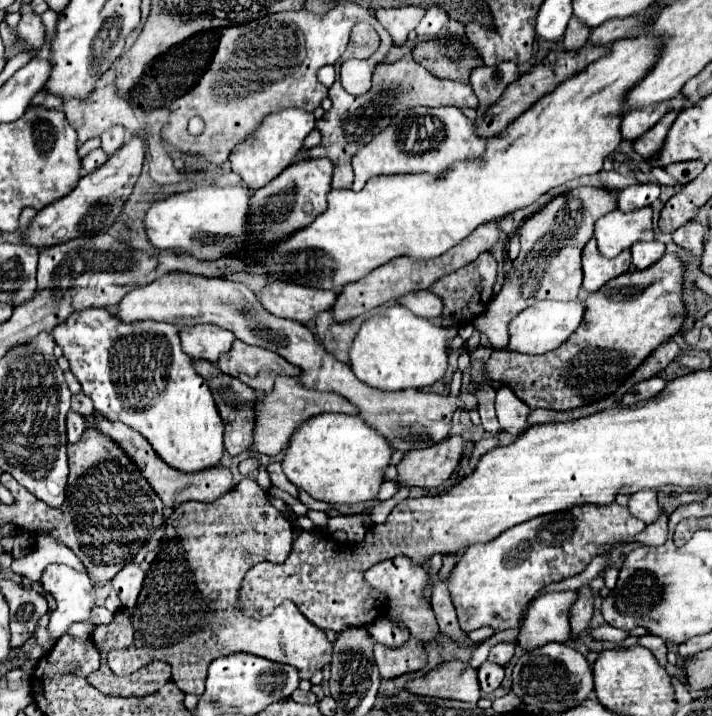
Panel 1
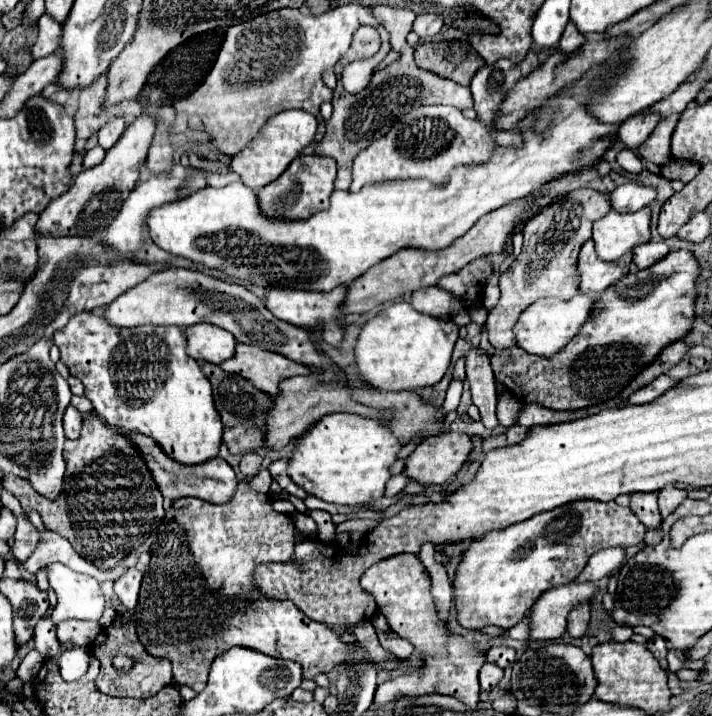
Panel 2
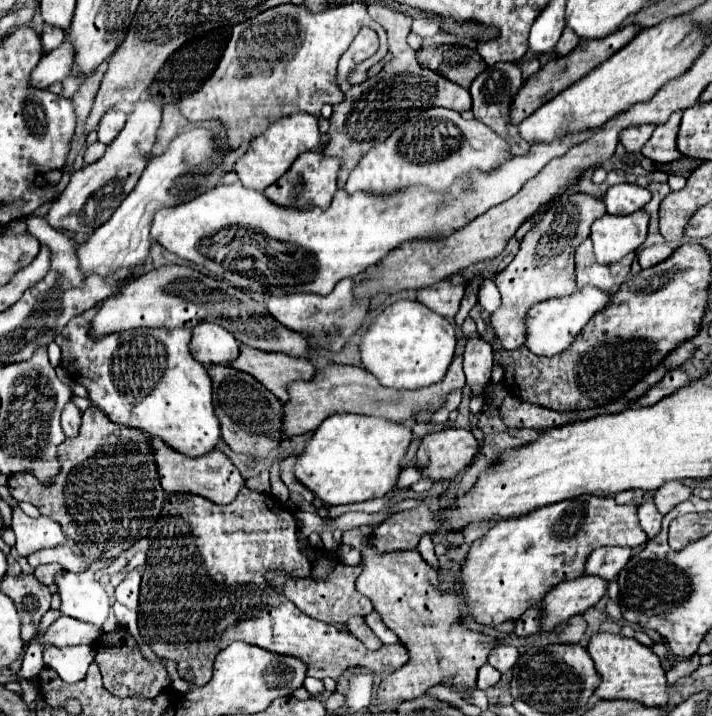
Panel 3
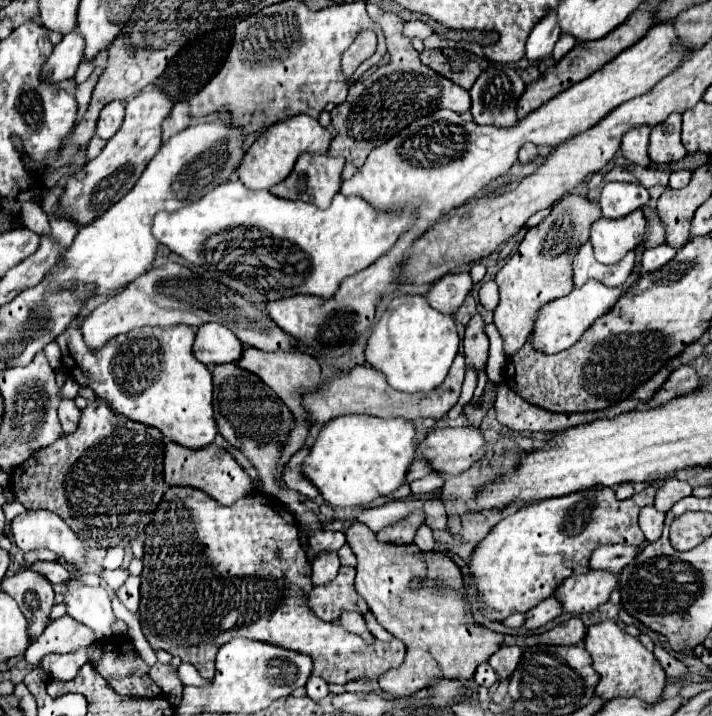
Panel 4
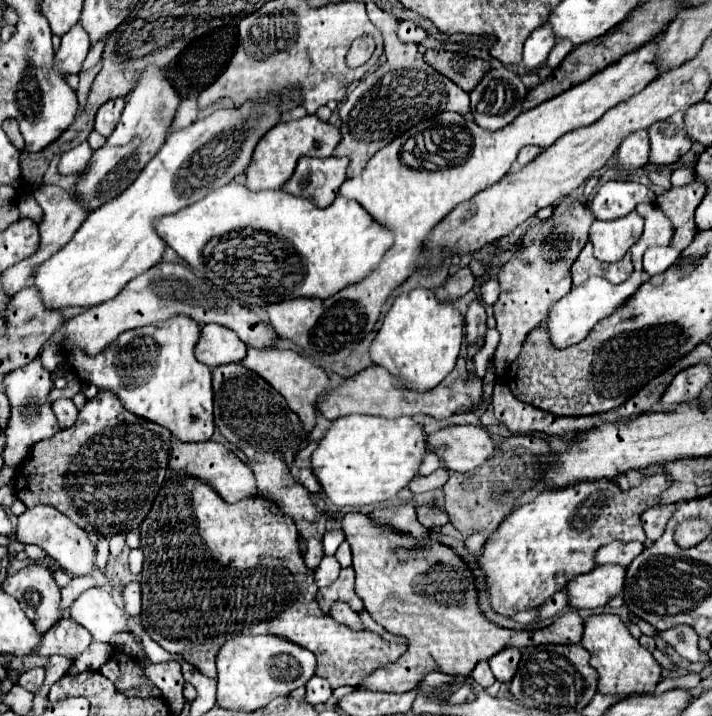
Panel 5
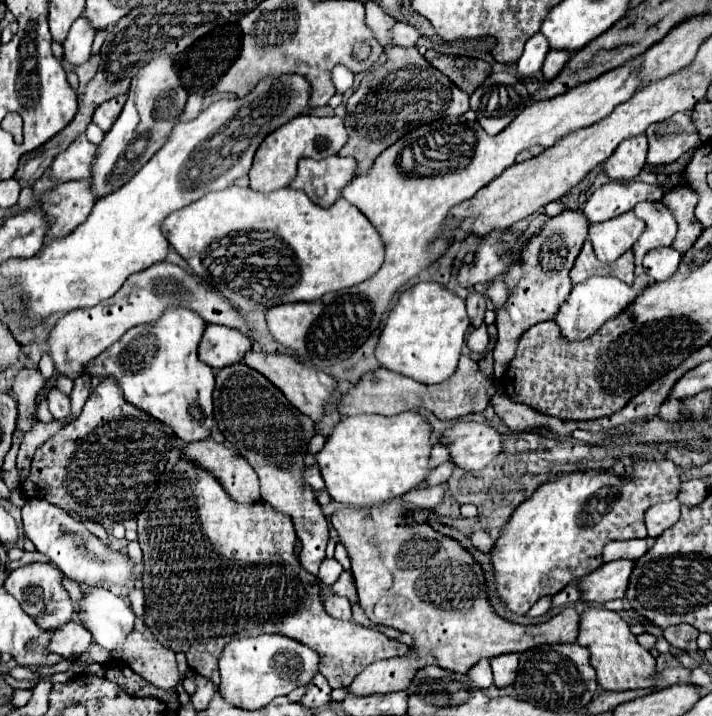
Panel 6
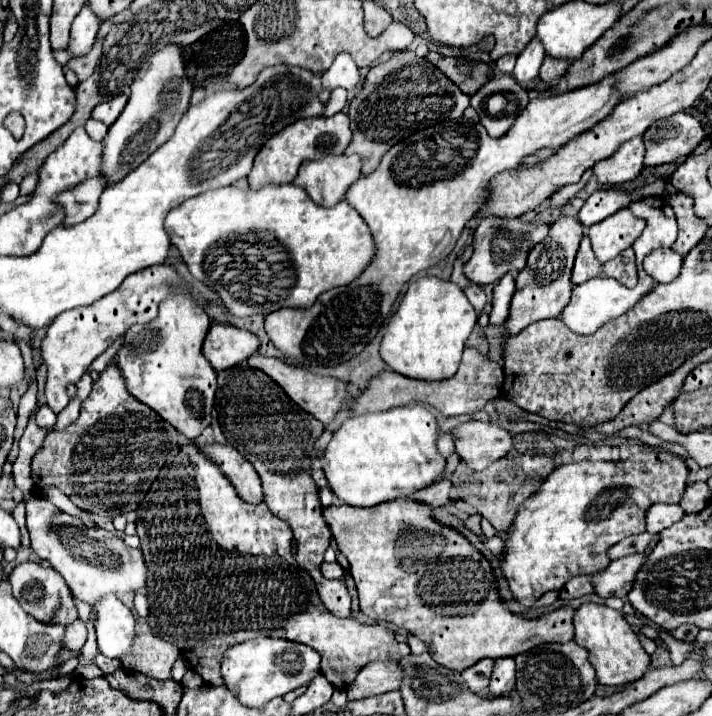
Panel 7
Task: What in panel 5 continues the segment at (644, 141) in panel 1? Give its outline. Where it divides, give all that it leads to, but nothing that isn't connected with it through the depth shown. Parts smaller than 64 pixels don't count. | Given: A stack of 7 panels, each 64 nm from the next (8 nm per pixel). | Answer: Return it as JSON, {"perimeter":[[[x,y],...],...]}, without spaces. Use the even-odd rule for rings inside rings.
{"perimeter":[[[676,112],[664,122],[650,126],[650,162],[652,164],[674,164],[682,154],[686,154],[692,142],[684,132],[684,114]]]}

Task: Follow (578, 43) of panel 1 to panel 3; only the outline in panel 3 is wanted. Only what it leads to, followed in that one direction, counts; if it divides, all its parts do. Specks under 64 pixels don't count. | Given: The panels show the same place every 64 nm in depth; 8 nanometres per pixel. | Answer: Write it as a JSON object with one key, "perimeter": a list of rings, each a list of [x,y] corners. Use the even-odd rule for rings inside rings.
{"perimeter":[[[564,28],[562,38],[560,38],[558,44],[556,44],[556,52],[558,52],[558,56],[564,56],[564,54],[572,52],[572,50],[576,48],[578,42],[580,42],[580,36],[576,36],[576,32],[574,32],[572,28]]]}

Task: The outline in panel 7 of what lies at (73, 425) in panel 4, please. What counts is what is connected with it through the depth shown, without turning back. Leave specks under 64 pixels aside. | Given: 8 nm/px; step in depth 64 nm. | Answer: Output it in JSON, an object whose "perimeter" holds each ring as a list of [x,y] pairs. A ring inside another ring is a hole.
{"perimeter":[[[156,264],[146,270],[140,270],[132,276],[128,276],[122,286],[104,296],[104,300],[98,300],[96,304],[90,306],[80,306],[68,312],[62,312],[48,328],[48,334],[42,342],[42,358],[48,366],[48,380],[46,380],[46,402],[52,412],[62,412],[68,404],[68,394],[66,386],[76,384],[80,376],[88,370],[88,366],[124,332],[134,326],[134,324],[146,324],[154,320],[158,314],[160,302],[164,302],[170,294],[186,294],[190,296],[198,306],[206,310],[210,320],[220,322],[220,324],[230,324],[226,308],[218,302],[210,302],[204,298],[196,288],[192,288],[170,264]]]}

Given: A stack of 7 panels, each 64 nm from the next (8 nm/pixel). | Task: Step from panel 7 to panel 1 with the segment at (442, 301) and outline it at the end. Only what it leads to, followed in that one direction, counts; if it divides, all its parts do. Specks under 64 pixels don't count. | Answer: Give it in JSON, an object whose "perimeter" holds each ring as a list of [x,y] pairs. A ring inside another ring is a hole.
{"perimeter":[[[394,304],[360,326],[348,352],[350,368],[364,384],[380,390],[424,388],[444,376],[448,368],[448,342],[456,334],[458,328],[434,326],[408,312],[408,308]]]}

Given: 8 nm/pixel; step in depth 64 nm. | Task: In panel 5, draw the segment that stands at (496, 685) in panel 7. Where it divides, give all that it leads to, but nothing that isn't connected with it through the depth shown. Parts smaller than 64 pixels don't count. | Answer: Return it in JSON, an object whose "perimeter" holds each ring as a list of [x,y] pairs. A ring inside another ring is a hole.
{"perimeter":[[[504,648],[502,652],[494,654],[490,660],[490,668],[498,682],[510,682],[516,674],[518,662],[520,662],[520,650],[518,648]]]}

